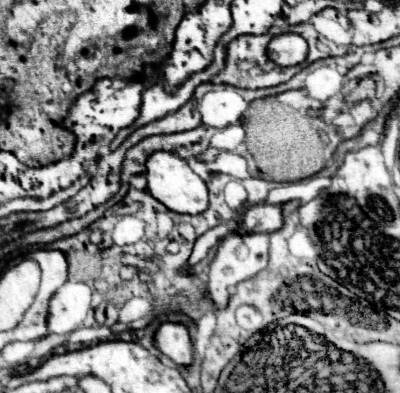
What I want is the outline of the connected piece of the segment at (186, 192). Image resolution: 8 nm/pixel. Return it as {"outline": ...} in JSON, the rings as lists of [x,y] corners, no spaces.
{"outline":[[[154,152],[148,162],[148,192],[160,200],[168,210],[180,214],[200,214],[208,208],[208,186],[176,152]]]}

